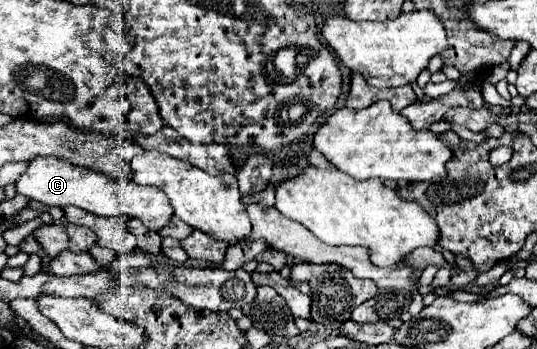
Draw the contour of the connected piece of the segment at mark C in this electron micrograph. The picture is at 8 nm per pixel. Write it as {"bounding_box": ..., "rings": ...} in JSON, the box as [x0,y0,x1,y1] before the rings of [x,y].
{"bounding_box":[16,156,172,230],"rings":[[[36,156],[30,160],[28,170],[16,180],[16,194],[26,196],[28,200],[42,202],[46,206],[78,206],[90,214],[96,216],[130,216],[140,218],[146,228],[160,230],[168,224],[172,216],[172,208],[168,204],[166,194],[162,194],[158,188],[140,186],[132,182],[130,178],[110,180],[102,172],[94,172],[88,168],[72,166],[70,162],[62,162],[56,158],[42,158]]]}

